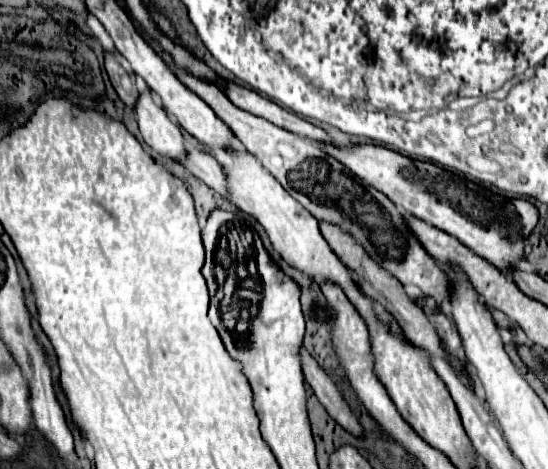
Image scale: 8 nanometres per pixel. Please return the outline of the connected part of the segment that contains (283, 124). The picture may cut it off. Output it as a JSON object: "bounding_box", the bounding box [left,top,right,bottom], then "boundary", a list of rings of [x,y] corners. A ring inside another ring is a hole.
{"bounding_box":[222,82,332,144],"boundary":[[[230,82],[230,90],[222,90],[222,92],[230,98],[230,102],[234,106],[238,106],[238,108],[254,114],[254,116],[266,118],[268,122],[272,122],[272,124],[288,130],[288,132],[294,132],[294,134],[300,134],[300,136],[308,136],[308,138],[312,138],[316,142],[326,142],[326,144],[332,142],[332,138],[322,128],[306,122],[304,118],[298,118],[296,114],[284,110],[282,106],[270,102],[268,98],[260,96],[254,90],[248,90],[244,86],[238,86],[238,84]]]}

